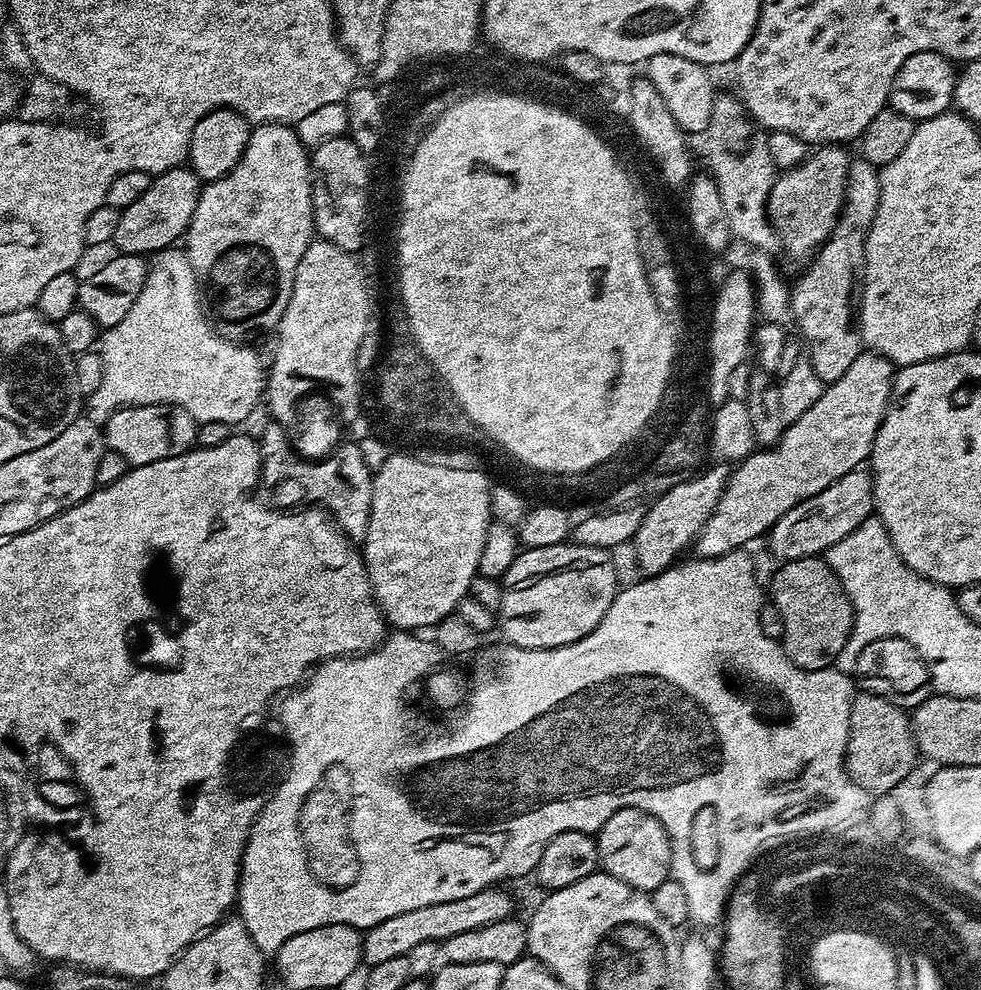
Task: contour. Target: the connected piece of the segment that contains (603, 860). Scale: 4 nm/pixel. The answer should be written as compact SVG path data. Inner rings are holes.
M623 808L618 810L600 828L596 836L596 845L600 855L600 868L608 875L626 882L631 888L637 888L639 892L652 893L655 888L662 886L662 882L669 879L672 871L672 842L668 840L668 831L650 814L646 814L637 808Z

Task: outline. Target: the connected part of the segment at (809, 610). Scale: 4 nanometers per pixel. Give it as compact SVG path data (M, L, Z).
M820 556L785 560L777 568L780 569L772 576L770 600L782 613L784 653L805 672L833 667L852 633L852 604L842 582L830 570L827 559Z

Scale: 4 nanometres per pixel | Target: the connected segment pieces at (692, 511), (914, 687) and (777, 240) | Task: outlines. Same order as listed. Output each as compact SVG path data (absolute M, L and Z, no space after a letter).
M716 462L713 468L707 468L680 478L672 489L666 490L644 508L644 517L636 537L630 541L630 549L636 555L636 564L644 571L641 573L645 577L656 576L673 567L685 555L683 552L695 545L702 526L706 526L710 514L714 514L720 495L728 485L730 468L724 462Z
M878 638L870 642L858 654L854 680L863 691L878 694L878 698L886 698L886 702L894 702L894 706L905 710L918 707L933 695L930 670L922 654L902 638Z
M719 91L714 100L714 110L711 111L710 126L700 134L700 148L708 164L707 171L718 186L722 207L725 210L727 225L730 226L733 237L742 240L751 249L758 249L779 257L785 253L784 243L768 221L768 200L773 188L778 170L770 158L767 139L760 136L746 152L736 152L728 148L722 138L722 120L744 118L746 109L744 103L735 93Z

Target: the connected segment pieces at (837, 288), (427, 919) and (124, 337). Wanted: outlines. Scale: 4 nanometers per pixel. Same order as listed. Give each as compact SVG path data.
M856 158L849 163L848 166L848 189L844 191L844 209L840 211L840 221L834 226L834 230L830 234L830 238L822 247L816 251L812 257L808 268L796 280L796 285L791 285L791 305L795 327L798 329L799 339L802 341L803 347L806 349L806 357L814 368L814 373L818 374L825 386L832 384L836 380L842 378L842 374L846 374L846 370L850 370L850 365L854 363L854 358L858 358L862 351L862 341L860 338L860 298L864 286L864 247L868 241L868 231L874 222L874 214L878 214L878 204L880 202L880 169L876 168L870 162L866 162L862 158Z
M500 886L483 888L478 894L470 894L470 898L458 898L454 902L434 902L434 906L418 906L418 910L406 910L406 914L394 914L394 918L378 922L363 933L363 963L368 966L381 964L389 958L407 956L414 946L431 940L443 942L454 938L454 934L463 934L466 930L474 930L490 922L509 919L513 915L512 896L502 889Z
M176 246L163 248L161 252L155 253L151 257L146 280L134 302L134 306L130 306L126 318L122 318L122 322L118 322L118 326L109 328L103 333L102 355L104 365L102 366L102 383L98 386L98 390L94 390L94 394L87 397L86 400L86 419L90 422L103 426L110 418L110 414L114 414L119 408L129 408L135 404L173 404L182 410L186 410L186 414L190 414L196 419L197 424L226 422L233 426L239 426L242 418L246 418L247 412L254 410L254 406L258 406L262 402L262 397L266 392L266 369L258 362L256 348L244 342L228 340L212 327L205 309L202 307L202 297L196 287L196 276L192 273L188 257L181 249L180 252L178 249L179 247Z

